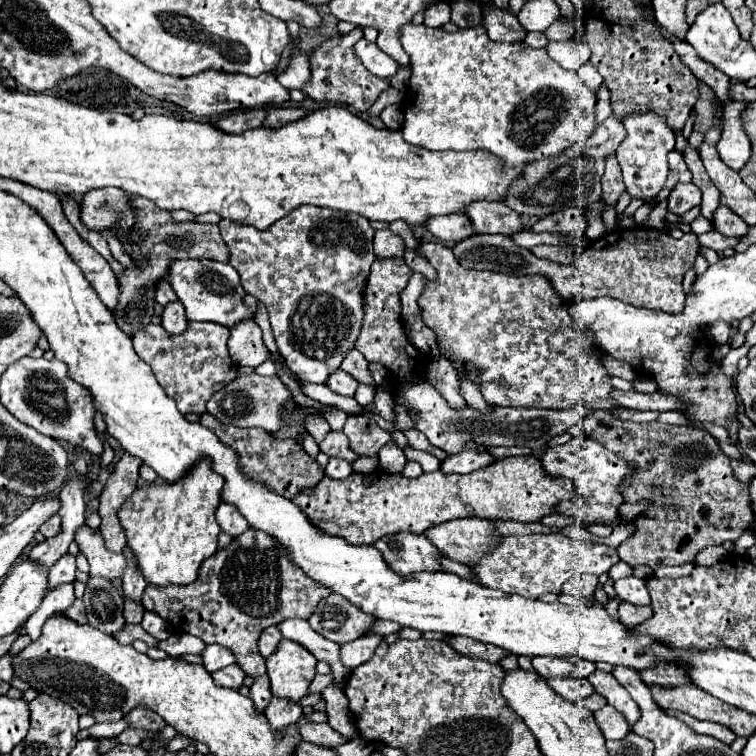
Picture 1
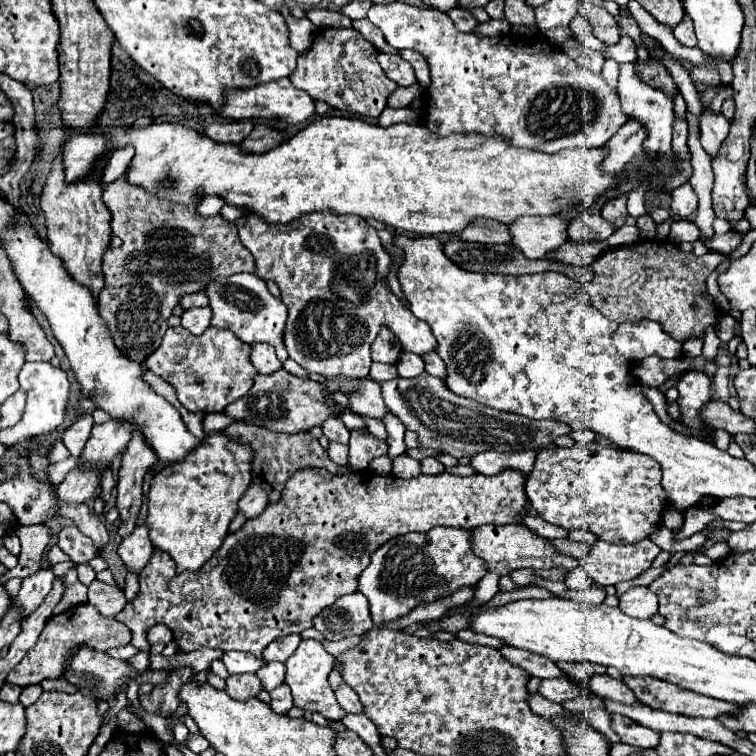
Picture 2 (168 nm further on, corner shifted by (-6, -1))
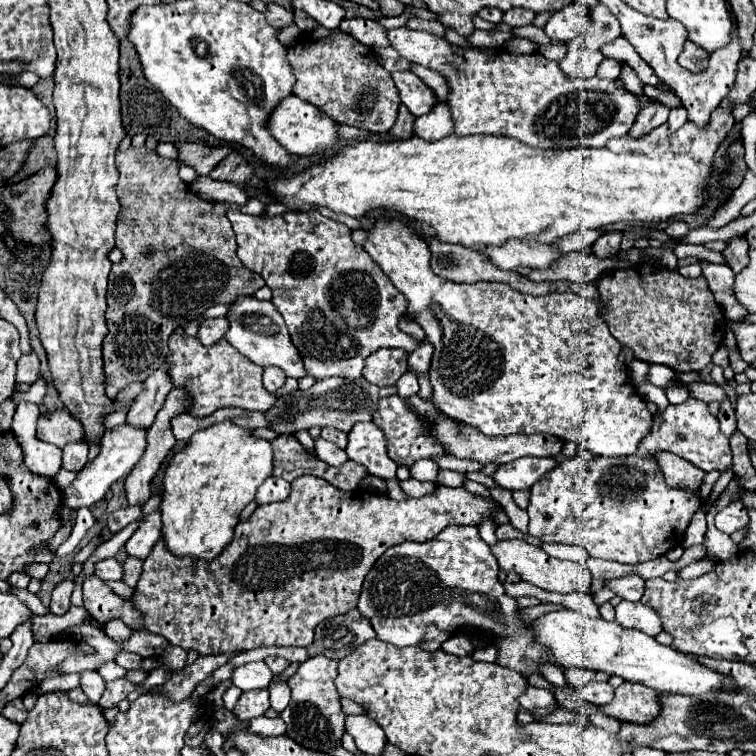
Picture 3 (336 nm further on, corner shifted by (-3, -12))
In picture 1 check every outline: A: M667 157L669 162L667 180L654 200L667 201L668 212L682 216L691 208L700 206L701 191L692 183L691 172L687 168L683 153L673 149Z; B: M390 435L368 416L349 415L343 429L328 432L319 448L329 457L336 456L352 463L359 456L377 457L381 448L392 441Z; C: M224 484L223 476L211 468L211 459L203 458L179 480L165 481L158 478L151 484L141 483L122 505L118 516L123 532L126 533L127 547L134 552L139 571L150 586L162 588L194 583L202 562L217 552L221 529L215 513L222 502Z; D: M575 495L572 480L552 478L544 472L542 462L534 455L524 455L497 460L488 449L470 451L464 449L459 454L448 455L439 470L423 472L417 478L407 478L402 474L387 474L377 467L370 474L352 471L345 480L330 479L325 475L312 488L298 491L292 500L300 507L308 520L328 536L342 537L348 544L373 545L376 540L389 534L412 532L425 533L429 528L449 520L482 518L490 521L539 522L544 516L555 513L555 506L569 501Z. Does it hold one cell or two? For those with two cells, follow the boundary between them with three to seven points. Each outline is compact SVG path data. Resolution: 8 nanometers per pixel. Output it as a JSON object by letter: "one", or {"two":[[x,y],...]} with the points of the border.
{"A":{"two":[[691,181],[679,182],[669,192],[667,200]]},"B":{"two":[[343,429],[342,431],[349,447],[357,456]]},"C":"one","D":{"two":[[496,460],[465,474],[446,473],[439,469]]}}

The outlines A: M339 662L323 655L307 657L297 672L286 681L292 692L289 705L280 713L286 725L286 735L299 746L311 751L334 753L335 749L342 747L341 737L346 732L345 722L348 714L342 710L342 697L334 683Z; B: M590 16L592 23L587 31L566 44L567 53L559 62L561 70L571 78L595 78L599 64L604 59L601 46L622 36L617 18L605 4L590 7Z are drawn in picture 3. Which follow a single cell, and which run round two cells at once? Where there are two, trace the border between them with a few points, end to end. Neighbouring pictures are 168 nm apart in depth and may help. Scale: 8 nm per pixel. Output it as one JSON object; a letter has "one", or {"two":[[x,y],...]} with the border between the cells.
{"A":"one","B":"one"}

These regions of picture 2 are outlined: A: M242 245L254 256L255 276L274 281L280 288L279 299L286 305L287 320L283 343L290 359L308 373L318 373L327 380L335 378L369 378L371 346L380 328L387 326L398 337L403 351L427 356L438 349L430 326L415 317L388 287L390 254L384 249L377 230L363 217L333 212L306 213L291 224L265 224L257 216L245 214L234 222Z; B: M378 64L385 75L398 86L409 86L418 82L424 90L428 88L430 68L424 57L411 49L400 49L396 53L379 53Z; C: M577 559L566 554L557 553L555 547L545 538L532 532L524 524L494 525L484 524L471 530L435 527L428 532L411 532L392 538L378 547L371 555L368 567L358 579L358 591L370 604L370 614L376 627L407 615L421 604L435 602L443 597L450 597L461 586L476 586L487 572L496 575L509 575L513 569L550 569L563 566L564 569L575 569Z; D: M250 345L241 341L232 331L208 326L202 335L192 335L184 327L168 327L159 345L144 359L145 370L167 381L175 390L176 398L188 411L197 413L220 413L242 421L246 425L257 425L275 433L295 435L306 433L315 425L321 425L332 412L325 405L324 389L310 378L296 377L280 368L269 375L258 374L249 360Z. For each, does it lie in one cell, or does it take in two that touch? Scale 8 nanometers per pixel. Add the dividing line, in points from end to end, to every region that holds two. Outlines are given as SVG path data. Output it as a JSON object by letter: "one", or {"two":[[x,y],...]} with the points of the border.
{"A":"one","B":{"two":[[397,54],[411,66],[417,81]]},"C":{"two":[[471,530],[469,532],[470,550],[484,561],[487,571]]},"D":{"two":[[257,373],[252,378],[252,384],[247,392],[233,400],[223,411]]}}

